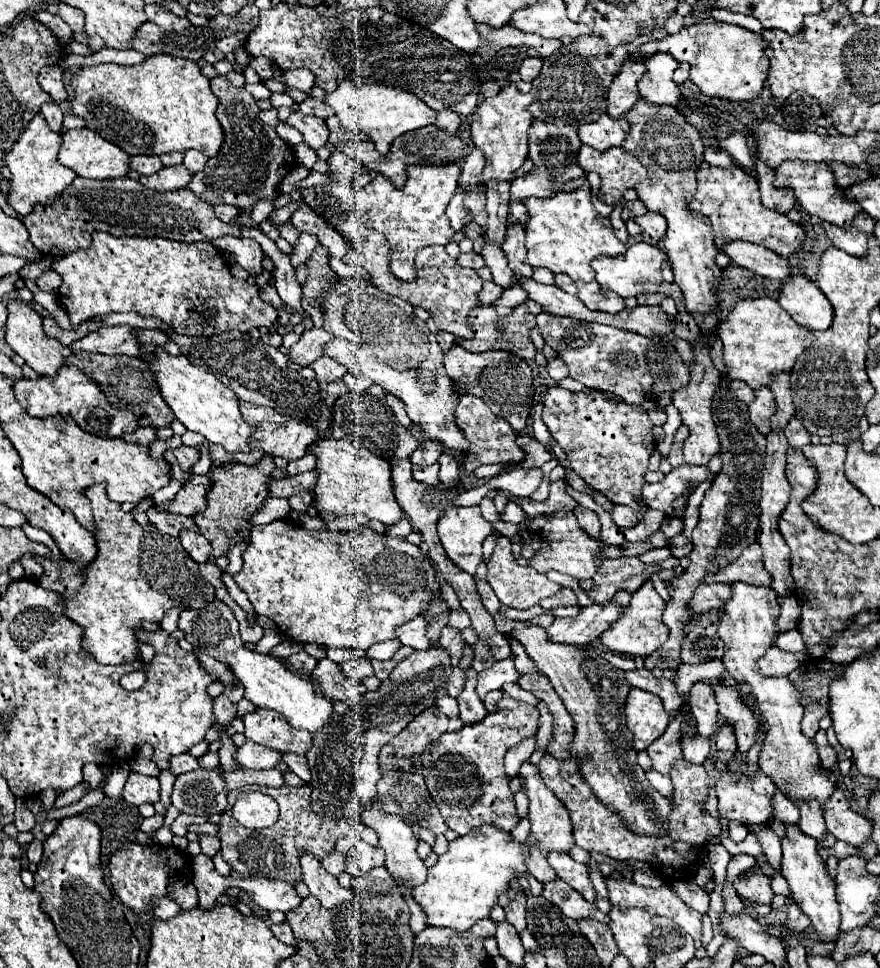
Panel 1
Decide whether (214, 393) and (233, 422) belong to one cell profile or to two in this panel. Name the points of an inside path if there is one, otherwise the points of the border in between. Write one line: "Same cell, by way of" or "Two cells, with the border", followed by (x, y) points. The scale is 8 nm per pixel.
Same cell, by way of (217, 424)

